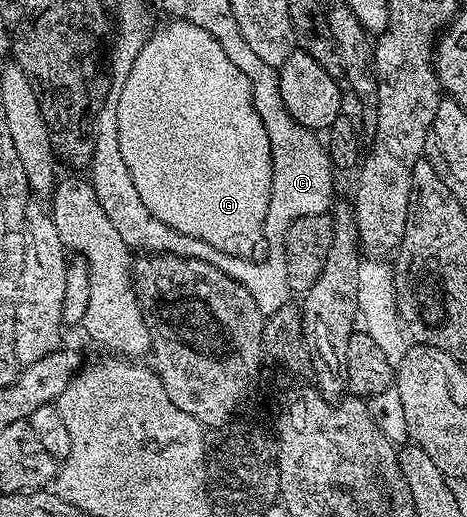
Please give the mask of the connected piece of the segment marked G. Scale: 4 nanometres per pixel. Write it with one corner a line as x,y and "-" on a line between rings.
174,20
167,26
162,26
151,33
139,55
136,56
135,66
128,74
124,83
119,103
116,107
117,127
120,136
120,152
124,155
124,164
128,164
128,173
132,175
132,184
136,184
136,192
140,192
140,200
156,220
168,224
168,228
176,228
176,232
184,236
195,237
204,241
222,253
250,256
254,253
254,245
261,243
266,228
268,204
272,196
272,152
268,132
260,120
254,107
254,93
250,87
248,76
224,52
224,48
216,41
203,26
197,26
185,20

